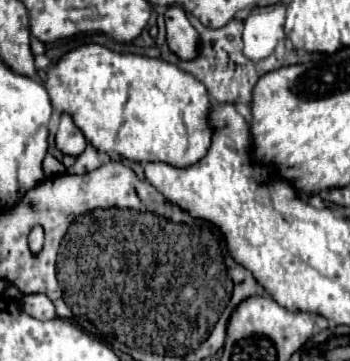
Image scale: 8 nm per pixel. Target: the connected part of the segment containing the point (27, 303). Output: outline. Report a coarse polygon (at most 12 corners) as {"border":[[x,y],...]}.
{"border":[[25,295],[23,309],[37,319],[53,319],[55,307],[45,295]]}

